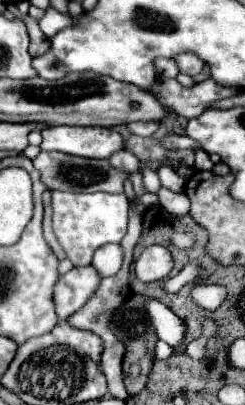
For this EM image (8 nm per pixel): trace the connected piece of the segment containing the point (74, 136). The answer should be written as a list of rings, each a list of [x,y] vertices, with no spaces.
[[[49,127],[41,135],[43,151],[61,151],[87,159],[109,159],[125,147],[123,137],[105,127]]]

